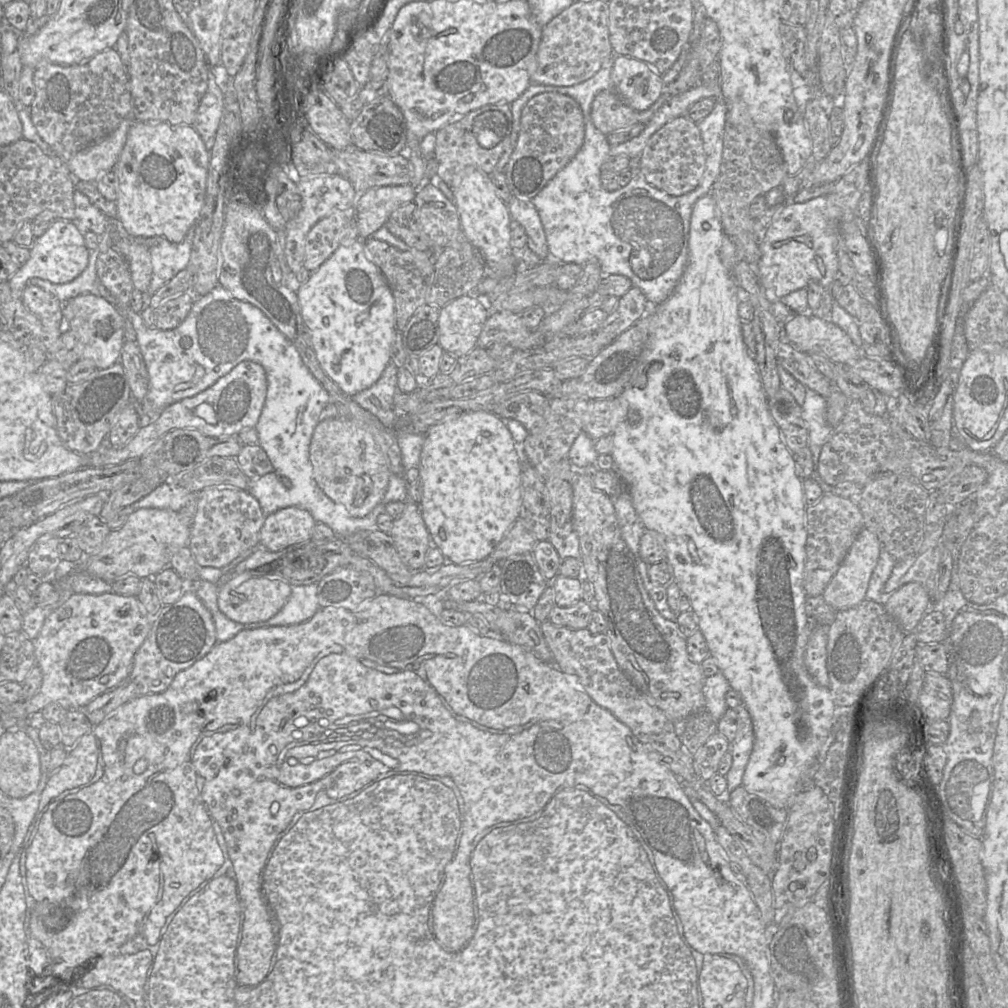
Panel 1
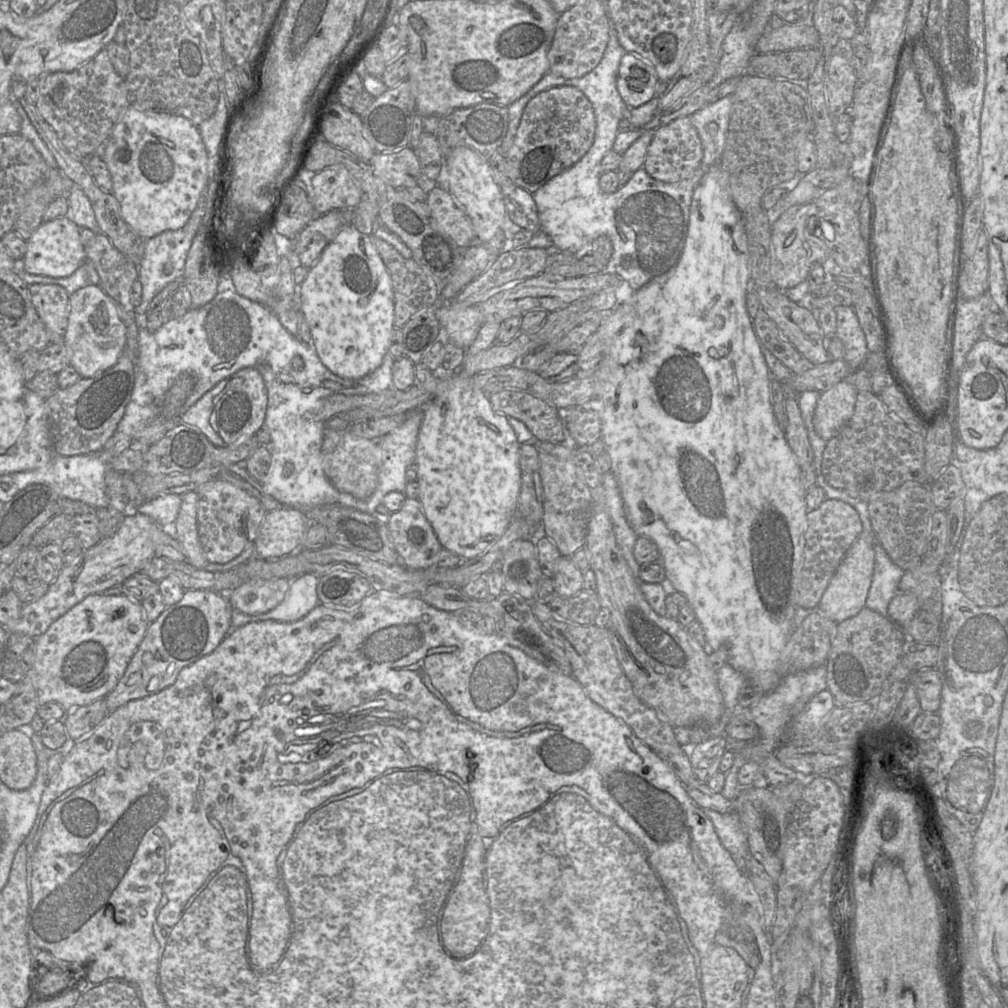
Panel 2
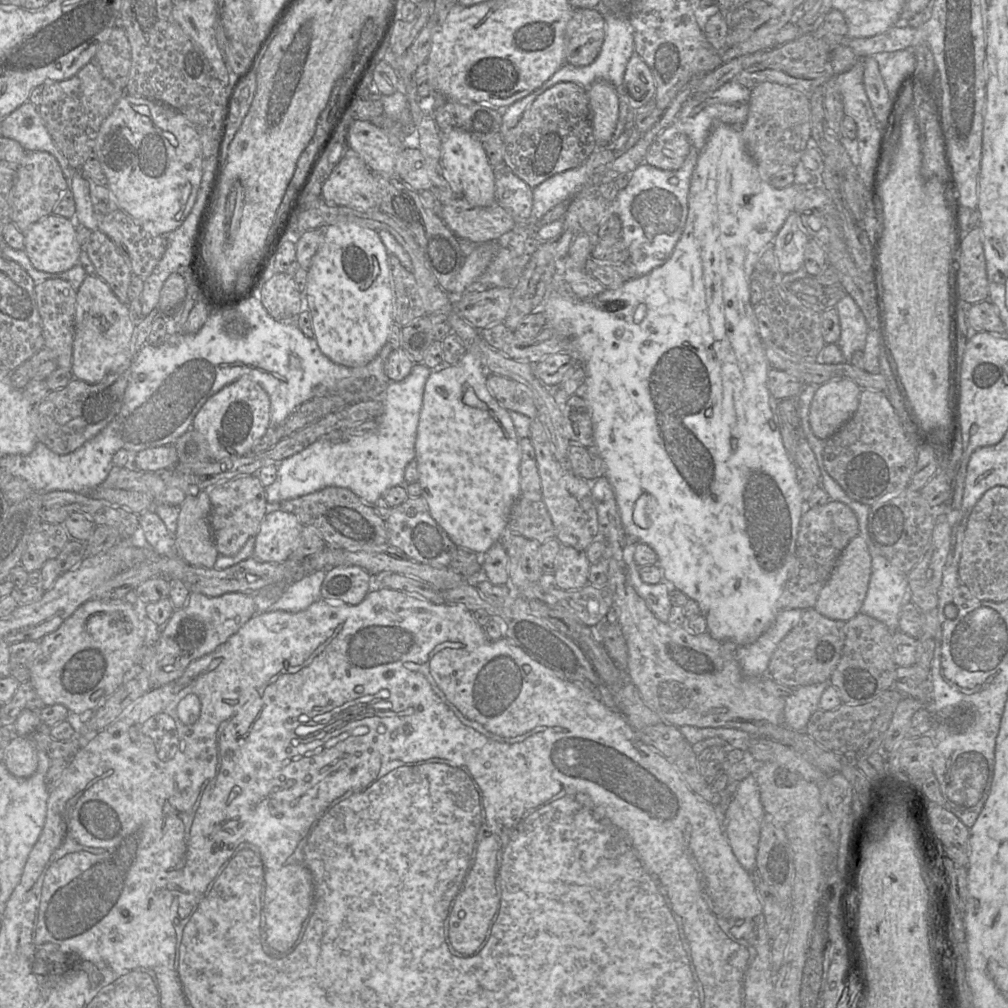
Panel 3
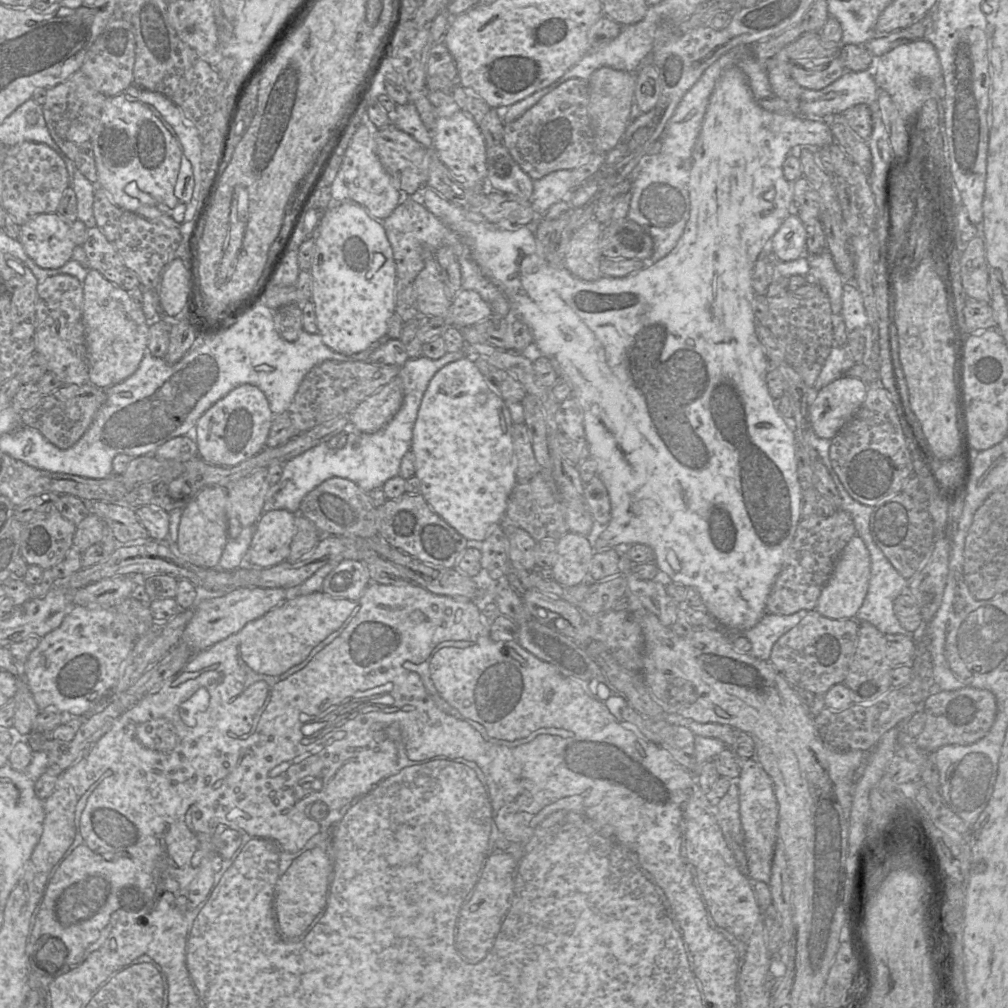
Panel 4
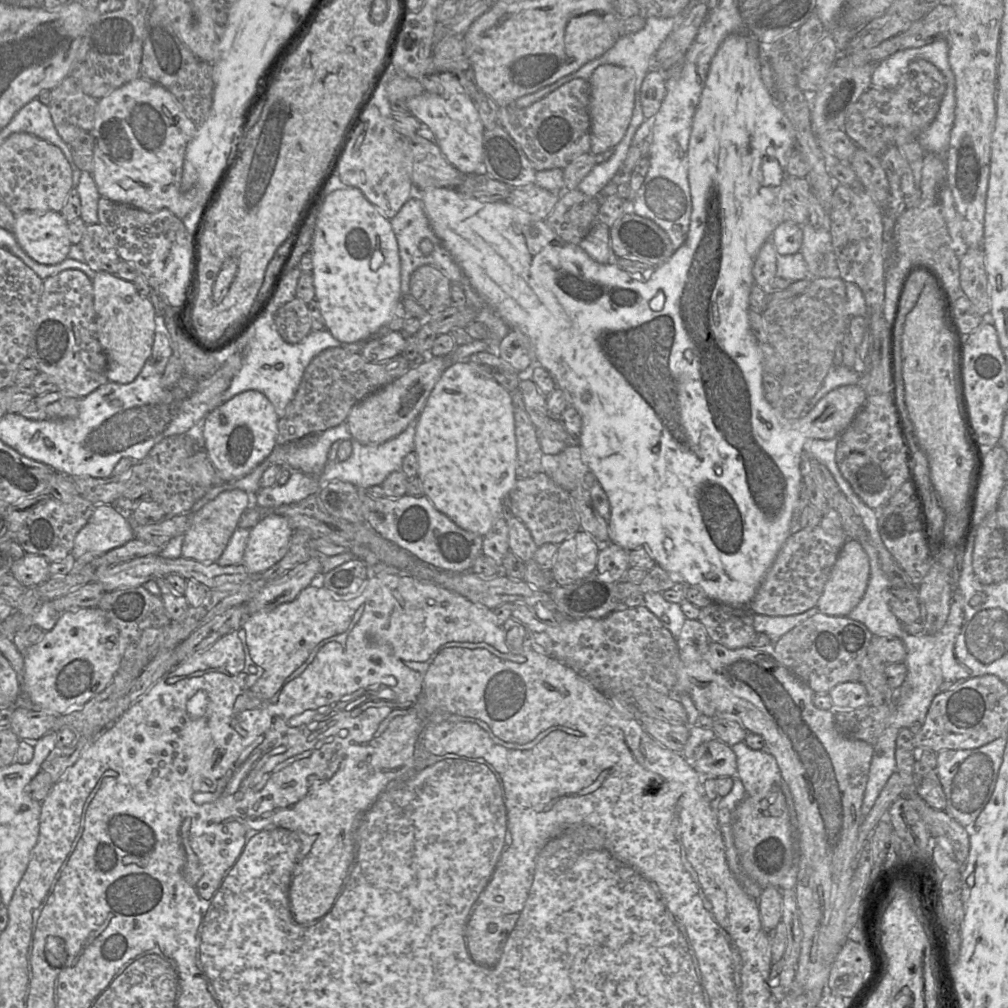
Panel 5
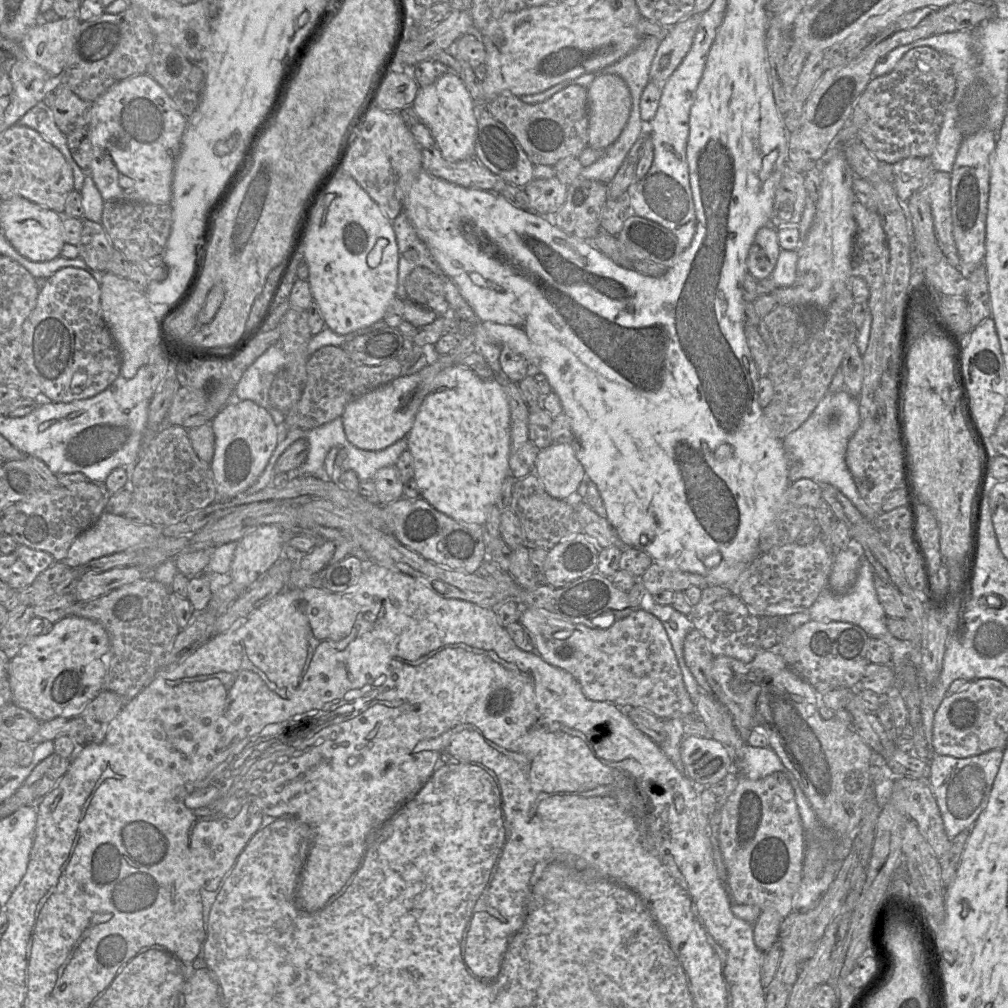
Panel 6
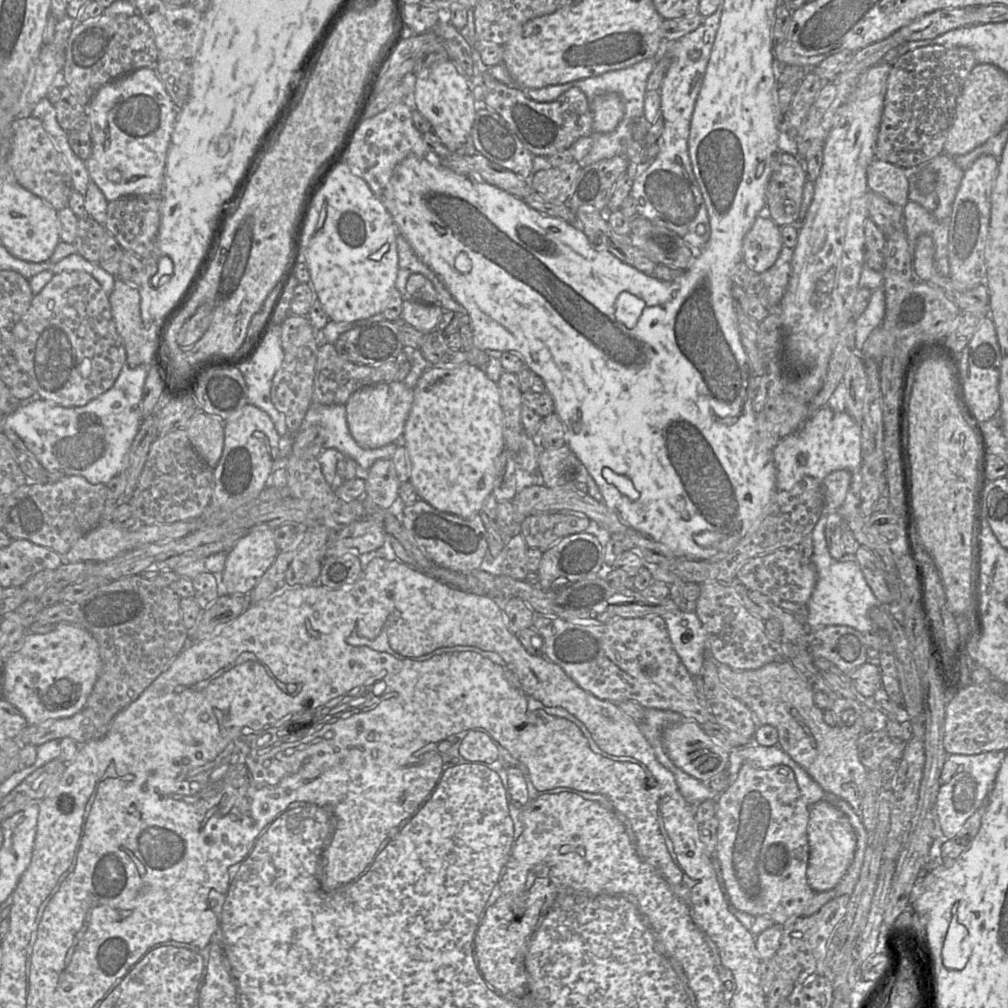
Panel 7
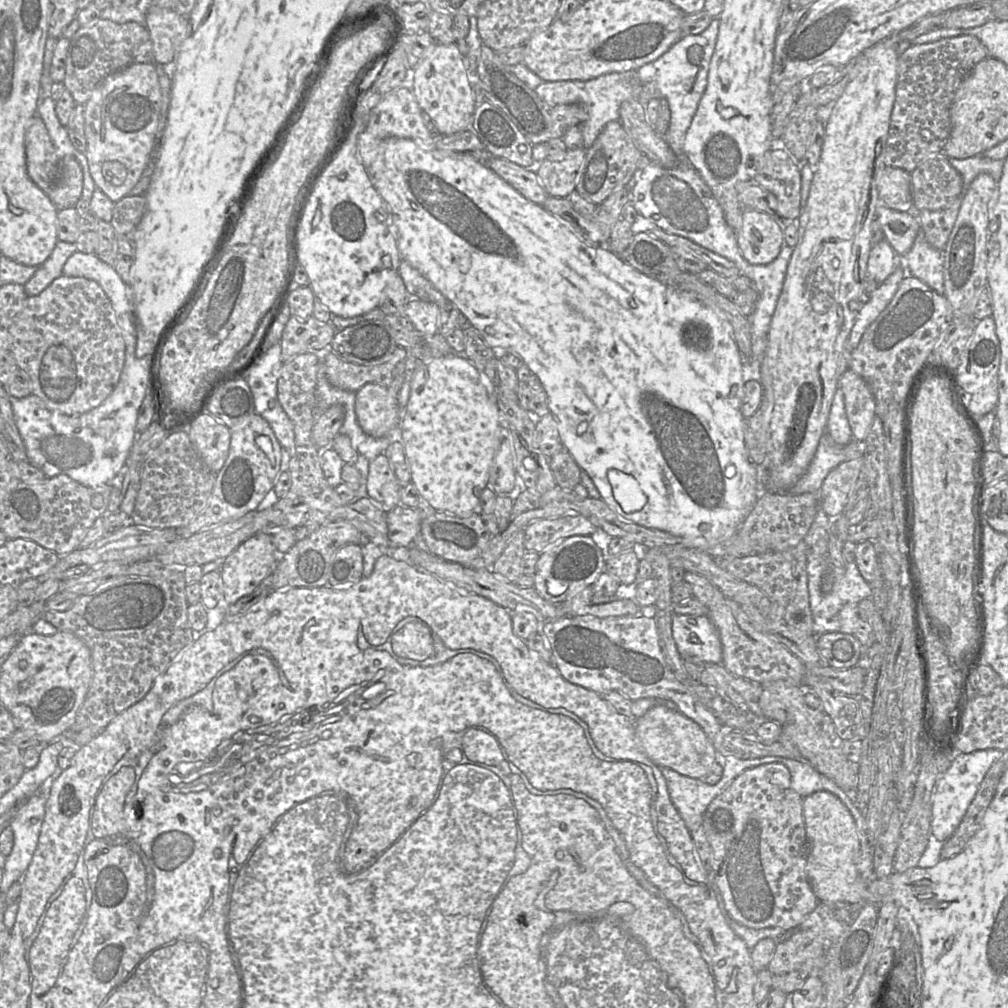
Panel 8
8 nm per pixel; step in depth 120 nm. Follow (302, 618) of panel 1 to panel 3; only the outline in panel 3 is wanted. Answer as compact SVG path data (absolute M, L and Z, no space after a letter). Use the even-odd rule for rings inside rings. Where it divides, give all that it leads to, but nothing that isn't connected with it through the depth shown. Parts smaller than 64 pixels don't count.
M319 570L288 583L280 597L266 610L300 612L321 599L321 585L327 570Z

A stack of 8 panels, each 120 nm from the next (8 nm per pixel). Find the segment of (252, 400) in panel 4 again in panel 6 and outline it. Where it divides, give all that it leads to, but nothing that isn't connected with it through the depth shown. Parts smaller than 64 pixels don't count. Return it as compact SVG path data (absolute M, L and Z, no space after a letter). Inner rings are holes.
M233 398L212 419L215 436L210 463L218 498L229 499L244 492L263 473L279 443L278 425L265 408L252 400Z

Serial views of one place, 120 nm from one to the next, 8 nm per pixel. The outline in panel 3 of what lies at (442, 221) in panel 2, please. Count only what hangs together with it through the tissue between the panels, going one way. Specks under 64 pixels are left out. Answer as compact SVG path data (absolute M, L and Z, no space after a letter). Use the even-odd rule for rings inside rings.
M461 197L442 205L440 217L458 239L475 244L497 242L516 225L513 217L498 202L477 207Z

